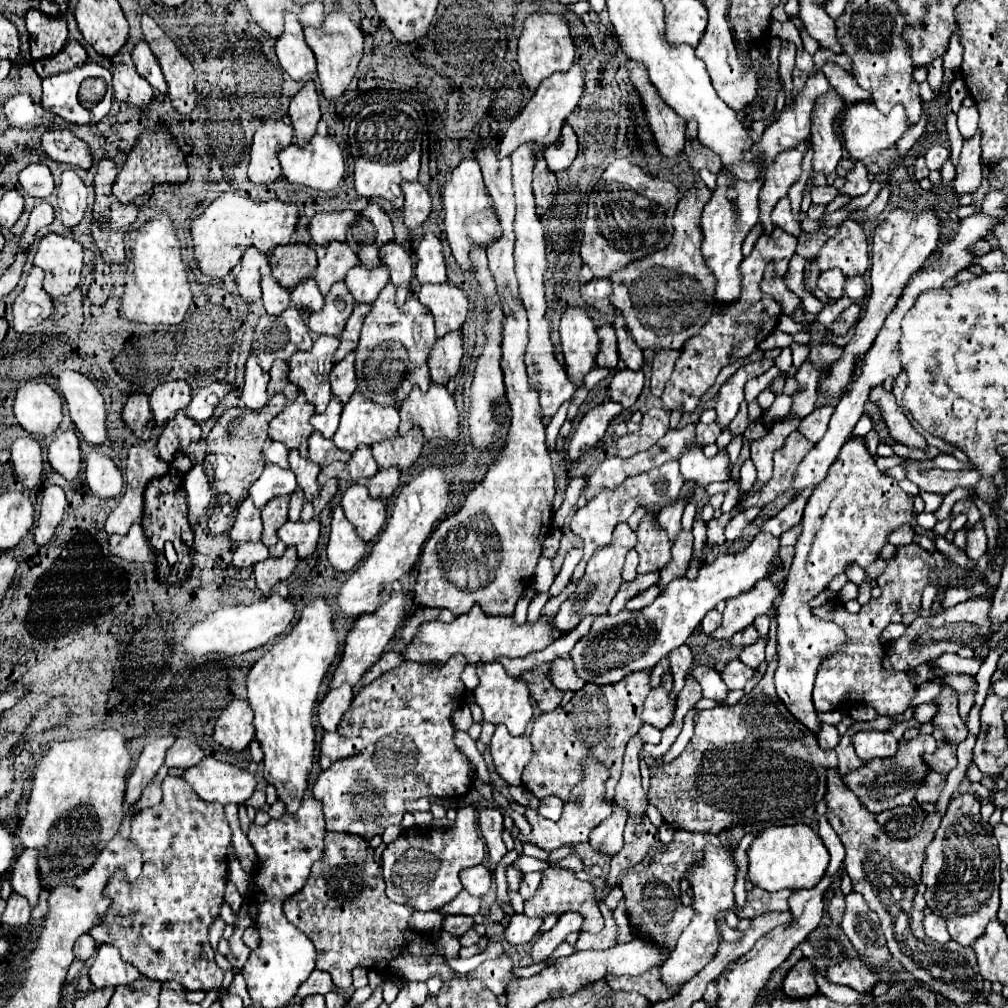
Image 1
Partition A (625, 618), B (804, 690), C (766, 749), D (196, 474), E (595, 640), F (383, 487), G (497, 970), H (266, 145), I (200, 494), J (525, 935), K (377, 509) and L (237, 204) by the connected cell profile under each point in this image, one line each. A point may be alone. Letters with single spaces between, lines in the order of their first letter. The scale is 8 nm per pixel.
A E
B
C
D I
F
G
H
J
K
L

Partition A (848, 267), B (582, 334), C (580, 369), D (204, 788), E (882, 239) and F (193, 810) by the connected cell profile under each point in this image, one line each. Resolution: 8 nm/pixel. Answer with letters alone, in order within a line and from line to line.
A
B C
D
E
F

